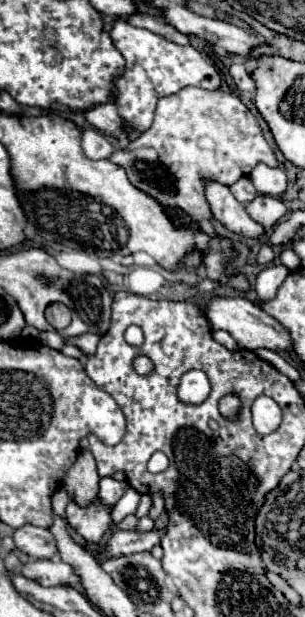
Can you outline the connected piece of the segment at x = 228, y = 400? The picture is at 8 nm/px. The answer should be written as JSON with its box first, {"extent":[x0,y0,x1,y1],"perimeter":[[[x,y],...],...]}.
{"extent":[219,394,241,420],"perimeter":[[[225,394],[219,400],[219,412],[221,412],[221,416],[225,416],[229,420],[237,420],[239,412],[241,412],[241,400],[237,398],[237,394]]]}

